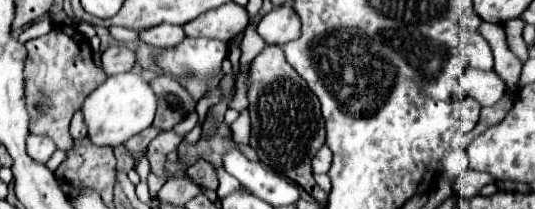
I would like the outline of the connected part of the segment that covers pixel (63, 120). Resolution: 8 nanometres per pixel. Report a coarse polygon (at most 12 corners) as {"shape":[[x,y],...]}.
{"shape":[[75,27],[25,43],[31,133],[69,151],[69,121],[107,79]]}

